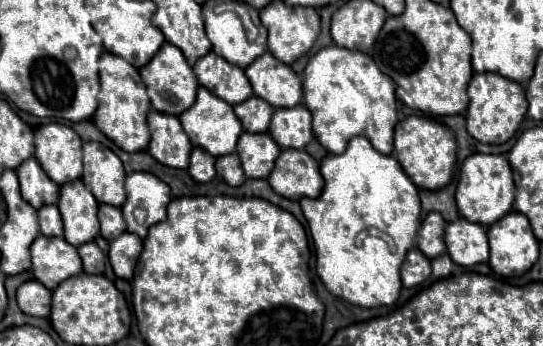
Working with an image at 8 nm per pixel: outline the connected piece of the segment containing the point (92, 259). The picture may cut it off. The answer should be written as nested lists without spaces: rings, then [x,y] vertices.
[[[85,242],[79,248],[79,256],[83,260],[83,270],[85,272],[93,272],[93,274],[103,274],[103,266],[105,266],[105,256],[99,250],[99,246],[95,242]]]

